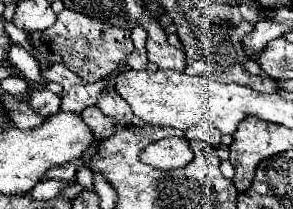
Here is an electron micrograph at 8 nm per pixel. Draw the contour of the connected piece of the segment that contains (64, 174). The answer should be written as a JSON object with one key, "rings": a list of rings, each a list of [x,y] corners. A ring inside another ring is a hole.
{"rings":[[[68,164],[68,166],[58,166],[58,168],[48,170],[46,178],[54,178],[54,180],[74,180],[76,178],[76,172],[78,172],[78,166],[76,164]]]}

